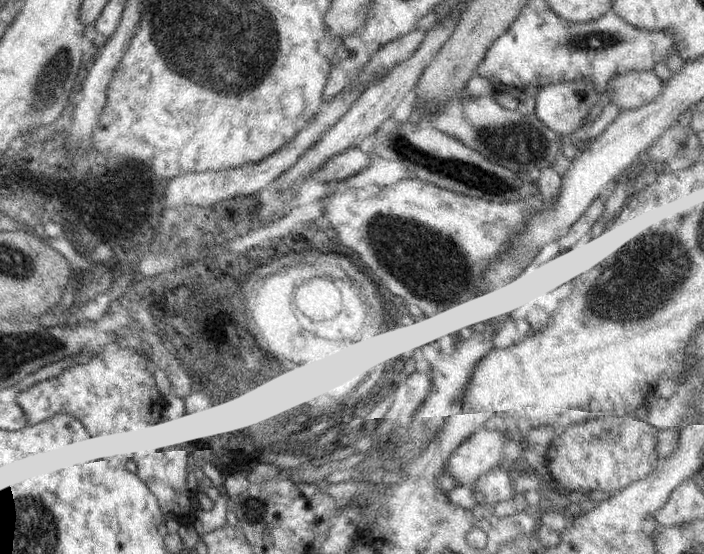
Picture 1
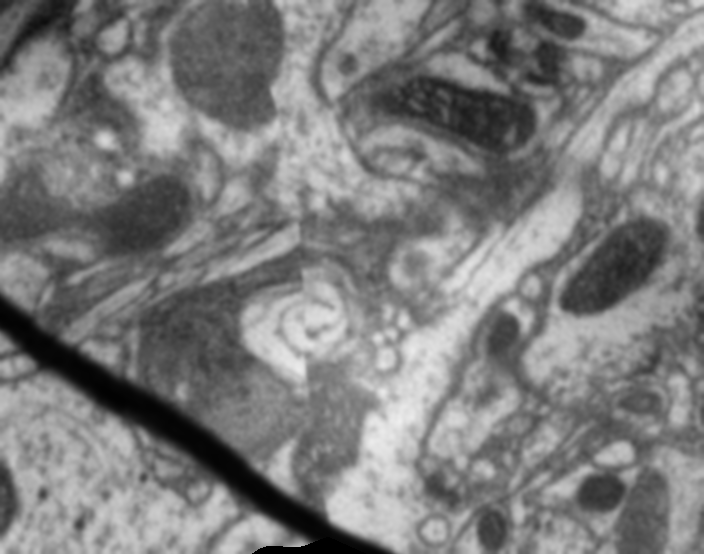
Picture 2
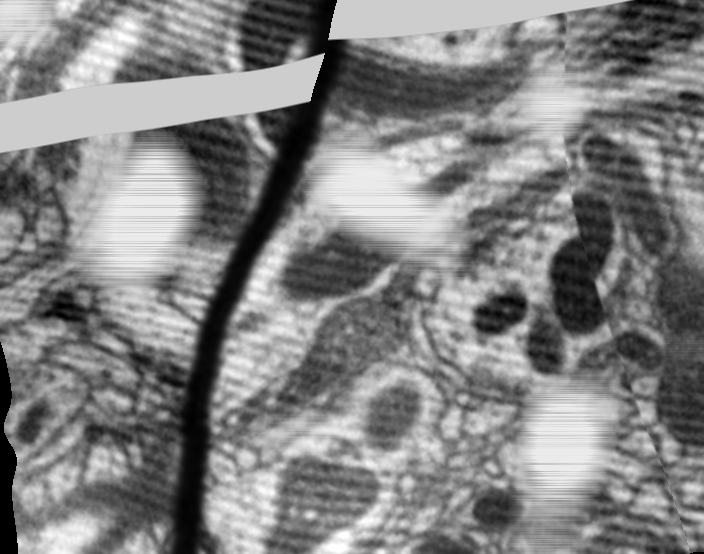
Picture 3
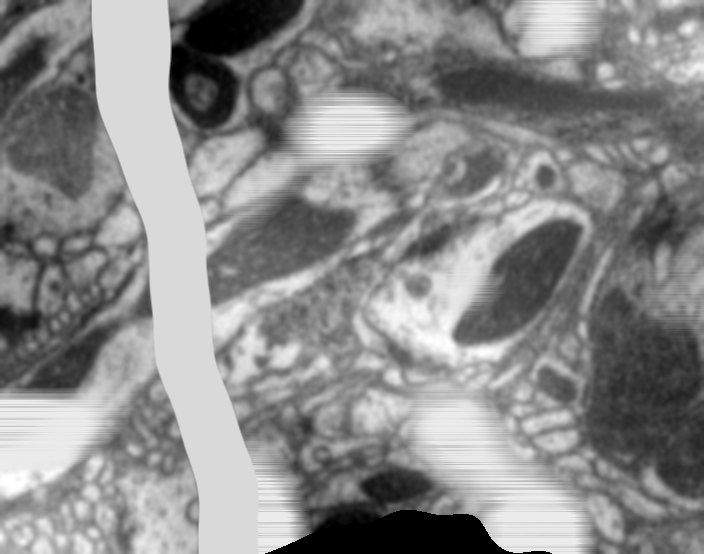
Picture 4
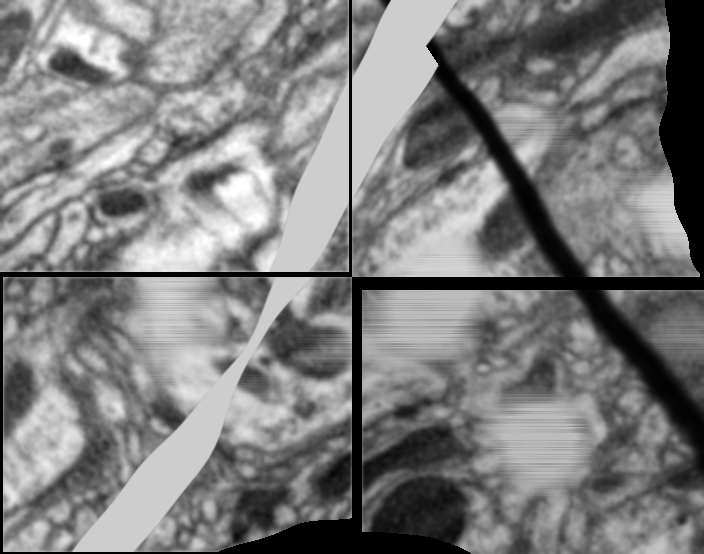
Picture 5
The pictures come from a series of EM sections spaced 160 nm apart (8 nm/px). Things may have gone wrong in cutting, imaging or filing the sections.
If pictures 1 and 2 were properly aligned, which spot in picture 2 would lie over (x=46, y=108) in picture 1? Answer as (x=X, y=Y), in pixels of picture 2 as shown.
(x=52, y=129)

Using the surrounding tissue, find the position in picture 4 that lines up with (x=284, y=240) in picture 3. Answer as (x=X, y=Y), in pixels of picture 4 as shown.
(x=238, y=223)

